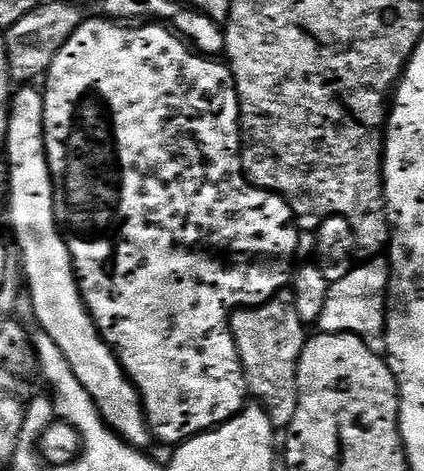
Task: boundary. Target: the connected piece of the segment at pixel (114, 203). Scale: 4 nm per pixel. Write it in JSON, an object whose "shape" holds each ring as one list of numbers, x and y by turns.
{"shape":[[101,18,102,20,83,19,82,24,72,34,72,38,68,38,68,42,62,44,62,48,56,54,56,58,52,62,52,66,46,71,44,83,46,88,42,92,44,104,44,124,43,138,46,140,46,156,48,166,50,167,50,176,54,179,54,209,56,210,56,218,58,226,62,230,62,235,66,238,66,245,70,251,70,258,74,263,74,273,78,276,78,288,82,292,82,301,85,302,90,316,94,320,94,325,98,328,98,332,104,338,104,342,116,354,116,358,122,364,122,369,126,371,126,375,134,384,135,390,138,391,138,397,142,399,142,410,146,418,146,426,149,435,154,435,156,439,163,440,171,446,178,446,183,441,190,440,194,436,198,436,204,432,218,427,226,421,232,419,248,404,248,393,246,390,246,376,242,373,242,363,240,362,240,354,238,347,234,341,234,336,230,333,230,317,232,313,240,308,252,308,256,304,262,304,266,300,271,300,283,291,291,283,292,269,295,267,294,255,298,252,298,236,300,237,300,229,294,218,294,211,288,206,288,202,284,202,284,198,279,196,277,192,269,192,263,188,255,188,245,176,242,175,242,141,240,139,240,117,238,114,238,91,236,90,236,82,234,75,230,69,230,65,223,62,221,59,213,56,204,56,200,52,194,51,181,36,175,34,167,25,161,22,142,22,137,26,127,26,125,23,109,18]]}

